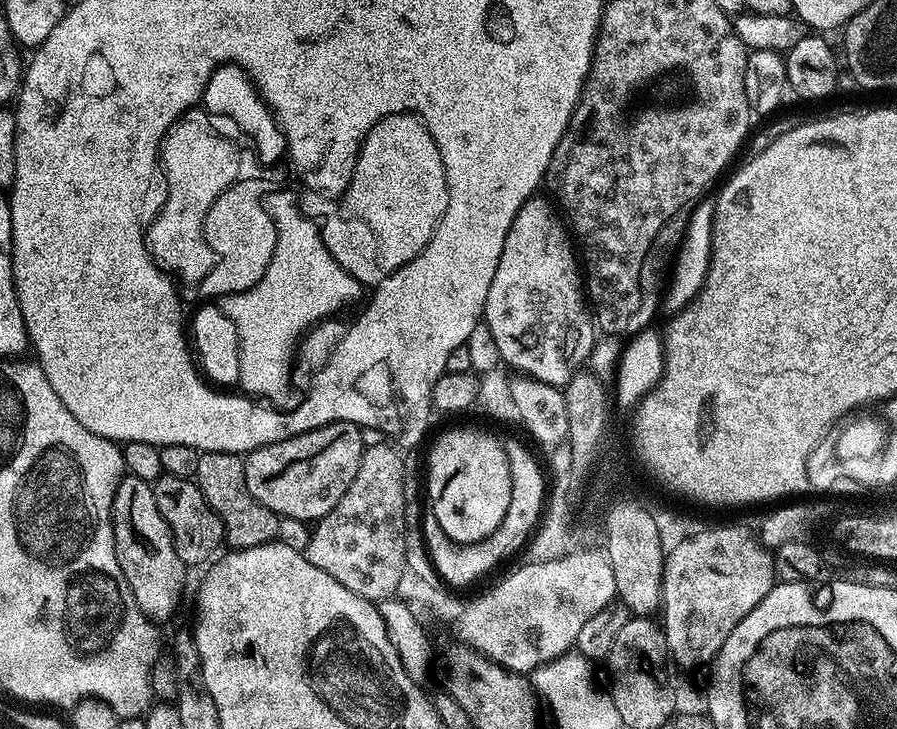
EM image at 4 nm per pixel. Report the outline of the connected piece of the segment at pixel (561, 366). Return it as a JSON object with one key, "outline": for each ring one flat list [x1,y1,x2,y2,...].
{"outline":[[537,194,526,201,518,214,514,214,514,222,510,222,506,246,502,246,502,258,498,258,498,270,494,270,494,282,490,282,490,294,486,294,483,323,488,325,498,344,501,361,517,368,520,371,517,373,525,377,565,386,588,363,598,332,586,303,578,256,557,209,543,195]]}

